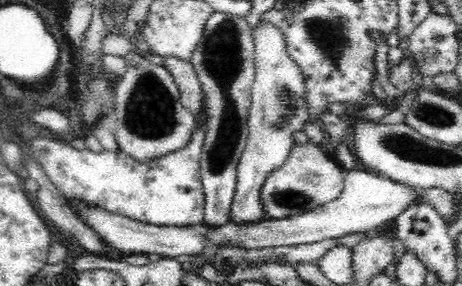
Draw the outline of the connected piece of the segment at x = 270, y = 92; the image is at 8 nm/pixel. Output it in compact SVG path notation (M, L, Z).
M260 21L253 32L256 74L248 113L247 145L237 163L237 183L229 220L248 224L267 217L261 204L260 189L265 178L281 168L296 144L293 133L301 131L307 121L316 121L306 106L306 87L301 68L289 56L283 32L272 23Z

